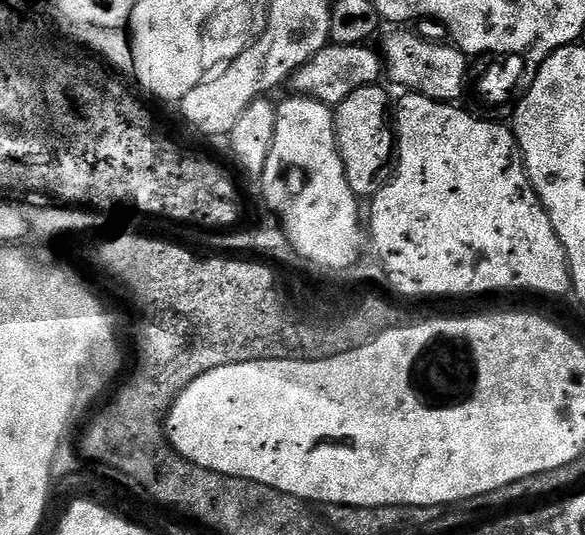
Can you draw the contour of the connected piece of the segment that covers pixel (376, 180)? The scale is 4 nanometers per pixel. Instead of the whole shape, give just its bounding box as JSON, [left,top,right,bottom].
[334,83,397,199]

